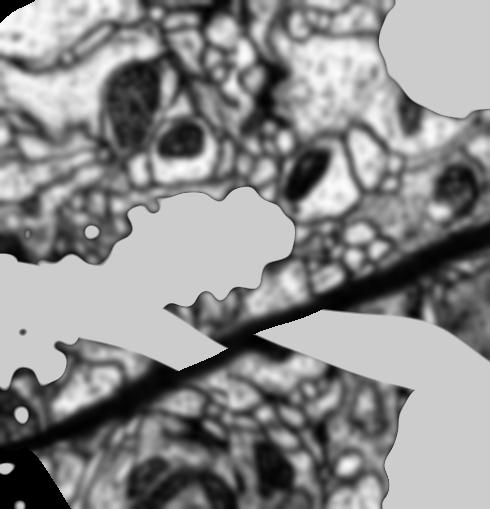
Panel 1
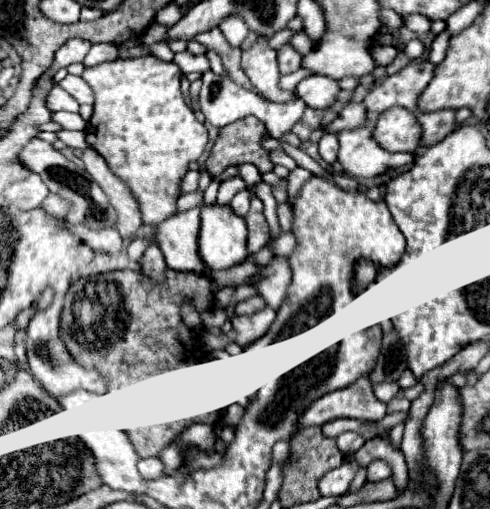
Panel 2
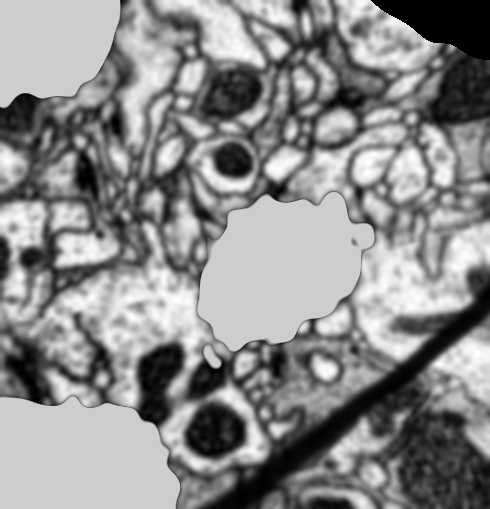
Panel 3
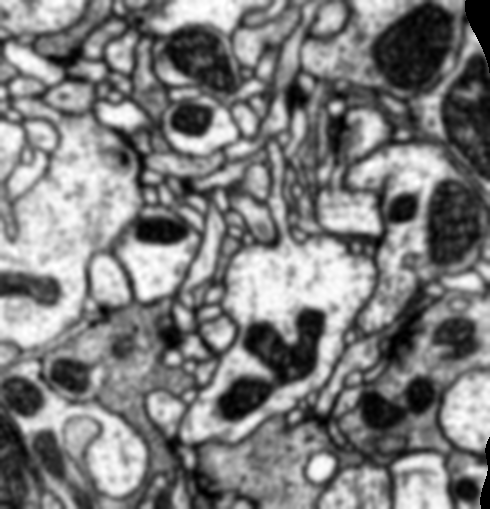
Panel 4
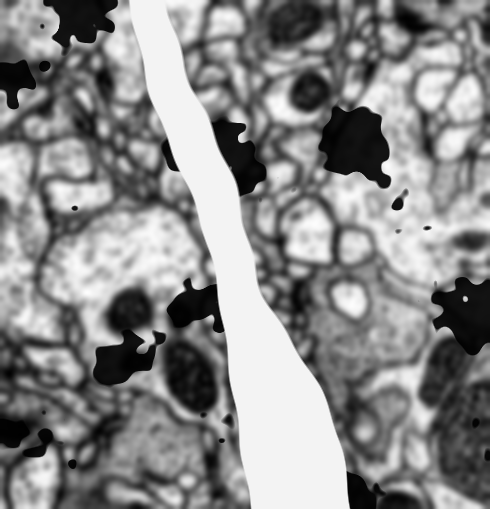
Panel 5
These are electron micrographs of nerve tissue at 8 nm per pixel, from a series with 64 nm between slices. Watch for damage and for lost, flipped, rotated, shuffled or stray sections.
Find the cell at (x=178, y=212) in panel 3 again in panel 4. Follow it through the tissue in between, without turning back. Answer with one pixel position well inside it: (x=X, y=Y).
(x=256, y=215)

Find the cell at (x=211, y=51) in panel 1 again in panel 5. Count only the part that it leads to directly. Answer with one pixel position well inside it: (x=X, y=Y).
(x=357, y=50)

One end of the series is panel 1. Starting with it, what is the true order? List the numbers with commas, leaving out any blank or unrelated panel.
1, 4, 3, 5, 2

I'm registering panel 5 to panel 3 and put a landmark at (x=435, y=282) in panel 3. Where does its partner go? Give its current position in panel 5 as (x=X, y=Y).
(x=444, y=206)

